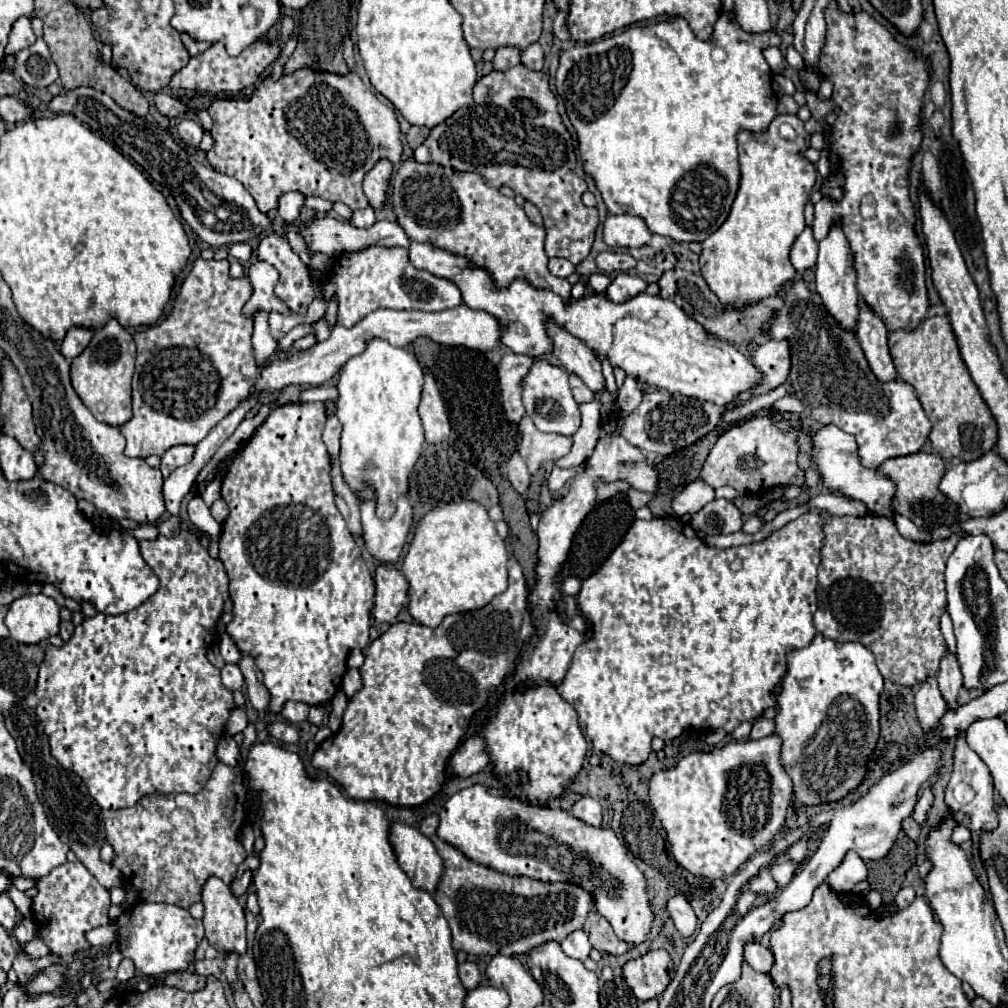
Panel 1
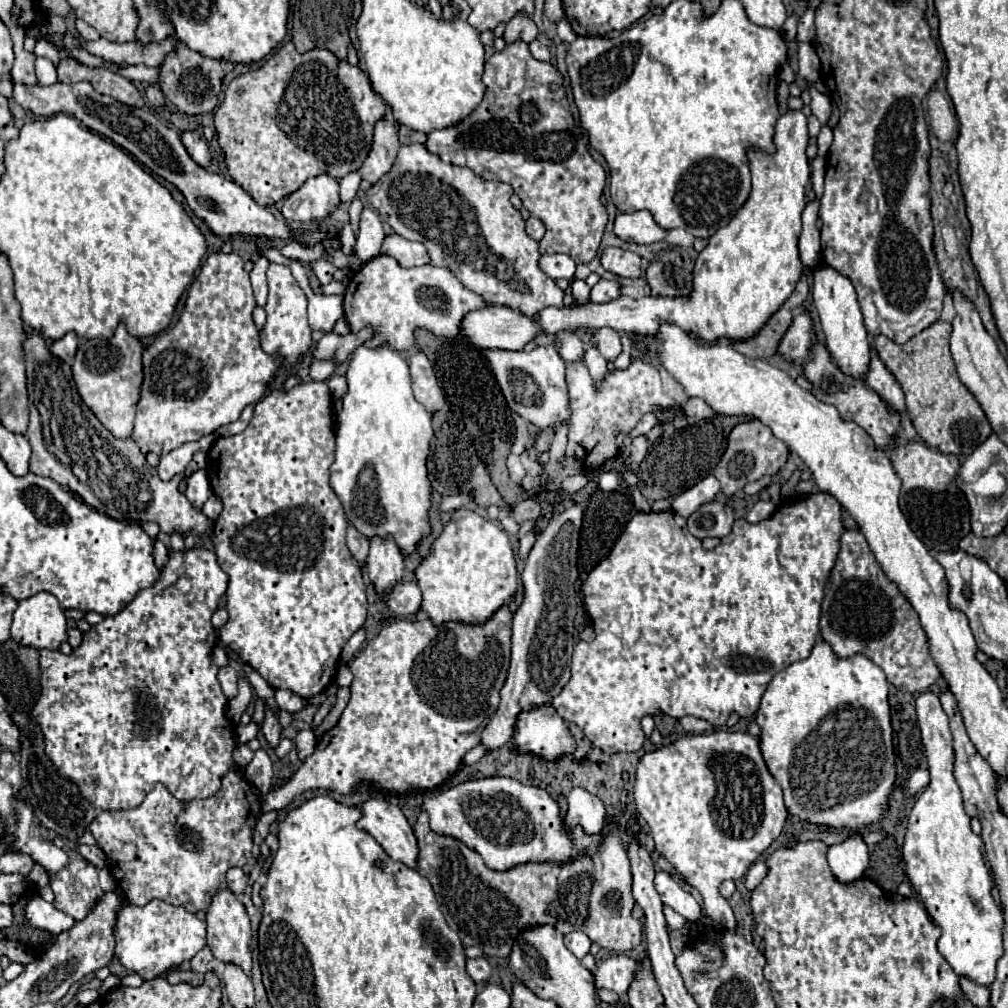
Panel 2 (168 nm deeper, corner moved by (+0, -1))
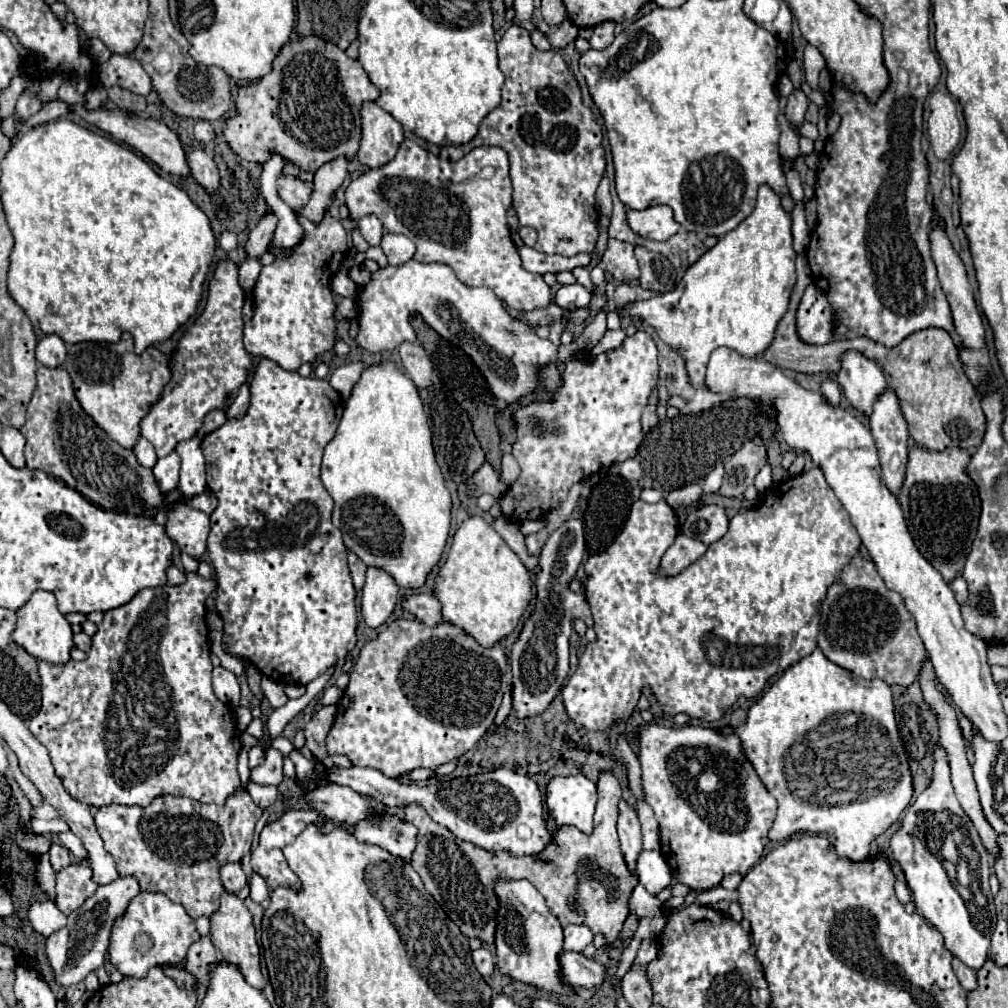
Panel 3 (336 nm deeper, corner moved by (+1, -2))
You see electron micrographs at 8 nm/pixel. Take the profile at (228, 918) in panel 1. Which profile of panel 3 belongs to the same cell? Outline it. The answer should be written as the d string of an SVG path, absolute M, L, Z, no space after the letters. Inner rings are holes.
M223 893L219 911L215 911L211 915L211 939L213 939L213 945L223 953L223 959L239 965L241 973L245 975L245 981L251 987L263 991L265 981L263 981L263 975L261 975L261 959L259 959L259 945L257 945L257 939L255 939L253 917L251 917L249 909L245 907L245 903L237 895Z

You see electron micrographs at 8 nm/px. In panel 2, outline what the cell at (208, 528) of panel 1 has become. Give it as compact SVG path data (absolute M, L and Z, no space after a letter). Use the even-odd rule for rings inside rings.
M204 470L194 472L192 476L188 476L188 488L186 488L186 498L190 500L190 504L200 512L200 508L204 506L204 502L208 500L208 496L212 494L210 490L210 482Z

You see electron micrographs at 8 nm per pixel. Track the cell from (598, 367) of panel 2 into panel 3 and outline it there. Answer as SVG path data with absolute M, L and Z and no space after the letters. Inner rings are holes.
M607 329L603 339L589 351L591 355L597 355L597 353L603 353L603 351L609 351L609 349L617 349L621 345L621 341L625 339L625 329Z

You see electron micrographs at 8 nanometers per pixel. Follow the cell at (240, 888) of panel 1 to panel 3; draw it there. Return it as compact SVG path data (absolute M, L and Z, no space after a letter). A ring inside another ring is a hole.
M227 863L221 867L221 883L225 891L237 893L247 885L247 877L241 869L241 863Z

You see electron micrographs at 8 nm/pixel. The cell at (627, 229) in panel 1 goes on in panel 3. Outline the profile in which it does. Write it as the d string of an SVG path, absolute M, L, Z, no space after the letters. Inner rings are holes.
M657 205L643 211L629 211L629 227L641 237L665 241L673 237L681 225L673 219L673 209L669 205Z

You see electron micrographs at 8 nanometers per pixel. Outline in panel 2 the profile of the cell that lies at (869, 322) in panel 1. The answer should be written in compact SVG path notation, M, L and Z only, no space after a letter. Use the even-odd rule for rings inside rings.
M870 348L870 370L866 374L866 384L874 392L878 392L894 410L906 414L904 392L898 386L898 380L890 374L890 370L886 370L884 362L878 358L878 352L874 348Z

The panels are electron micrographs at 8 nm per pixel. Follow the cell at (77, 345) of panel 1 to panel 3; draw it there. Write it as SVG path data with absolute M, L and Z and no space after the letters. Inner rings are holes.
M45 335L37 343L35 355L37 355L37 361L41 365L45 365L45 367L59 367L65 361L67 349L65 349L65 343L63 343L61 337L57 337L57 335Z

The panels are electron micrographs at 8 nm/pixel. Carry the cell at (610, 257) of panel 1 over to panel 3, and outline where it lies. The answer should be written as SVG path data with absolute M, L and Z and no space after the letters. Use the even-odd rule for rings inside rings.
M609 239L607 251L601 259L601 267L621 283L627 283L639 277L639 265L633 255L633 245L617 239Z

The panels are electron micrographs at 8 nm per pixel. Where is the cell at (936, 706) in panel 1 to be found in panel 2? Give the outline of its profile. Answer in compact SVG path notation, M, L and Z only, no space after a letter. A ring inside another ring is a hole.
M924 692L916 698L916 718L928 758L930 784L920 794L908 818L908 832L902 848L906 876L910 878L910 884L918 892L928 914L942 930L938 950L952 970L980 986L992 986L998 958L1004 954L1004 916L990 894L992 876L982 860L982 838L970 830L970 818L964 812L960 788L952 774L952 734L946 712L934 692Z

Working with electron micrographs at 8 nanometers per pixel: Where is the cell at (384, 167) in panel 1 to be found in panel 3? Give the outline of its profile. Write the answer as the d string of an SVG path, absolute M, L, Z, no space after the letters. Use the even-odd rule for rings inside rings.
M365 101L361 107L361 141L357 157L369 167L381 167L389 163L397 147L403 143L403 127L375 101Z

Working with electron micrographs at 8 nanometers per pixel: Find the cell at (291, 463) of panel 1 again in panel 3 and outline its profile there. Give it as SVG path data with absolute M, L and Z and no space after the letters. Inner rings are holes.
M261 359L255 367L255 375L249 383L251 397L249 397L249 409L241 419L227 419L219 429L211 431L203 439L203 455L207 461L207 487L217 495L219 505L211 513L211 533L207 539L207 553L211 559L211 565L215 569L217 579L217 613L223 619L223 643L227 645L227 651L251 661L263 675L269 679L287 685L287 683L301 683L307 685L309 681L323 675L331 665L335 665L339 659L345 659L349 649L355 647L357 635L357 609L355 609L355 589L351 583L349 567L347 567L347 549L343 547L341 531L333 527L331 523L331 511L333 511L333 499L325 491L319 469L321 469L321 455L325 445L333 439L337 431L337 423L343 415L343 399L341 395L331 387L327 379L317 377L301 377L297 371L285 371L277 367L271 359Z

